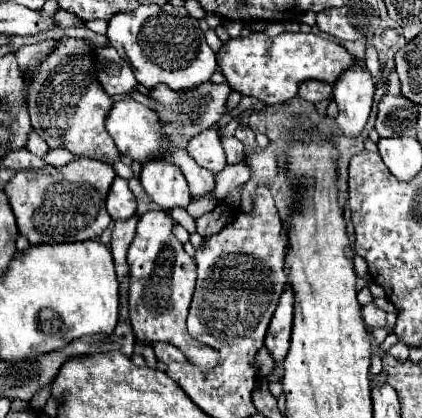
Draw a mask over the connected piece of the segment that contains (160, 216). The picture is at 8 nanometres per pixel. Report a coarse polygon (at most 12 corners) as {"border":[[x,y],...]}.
{"border":[[147,212],[127,250],[129,318],[143,344],[197,366],[217,352],[185,328],[195,260],[169,212]]}

